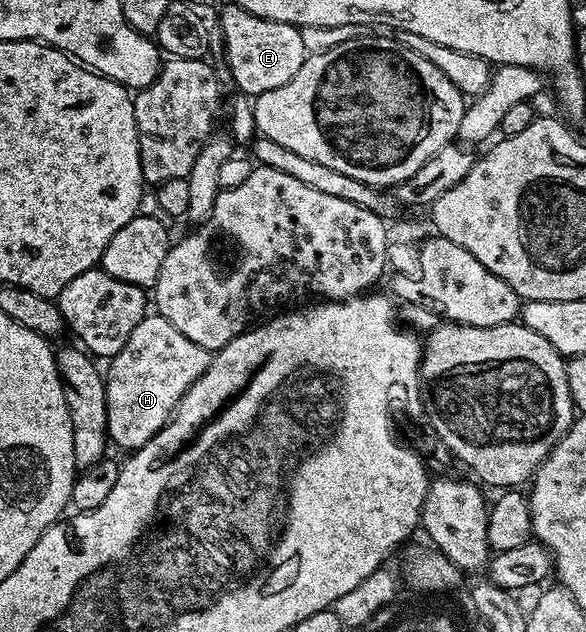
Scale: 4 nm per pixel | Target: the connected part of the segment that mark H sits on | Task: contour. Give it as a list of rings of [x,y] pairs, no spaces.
[[[148,313],[129,333],[129,341],[125,341],[121,353],[110,359],[111,368],[105,371],[108,440],[124,447],[127,453],[146,445],[167,426],[188,389],[205,374],[211,356],[212,352],[189,341],[164,315]]]

